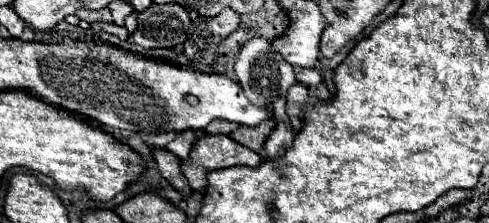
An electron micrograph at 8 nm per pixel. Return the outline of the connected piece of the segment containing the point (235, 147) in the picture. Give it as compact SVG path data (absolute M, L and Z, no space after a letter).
M199 135L189 159L183 161L183 173L193 191L207 189L207 173L235 165L257 167L261 155L239 145L227 135Z

